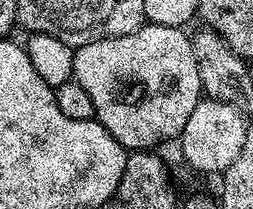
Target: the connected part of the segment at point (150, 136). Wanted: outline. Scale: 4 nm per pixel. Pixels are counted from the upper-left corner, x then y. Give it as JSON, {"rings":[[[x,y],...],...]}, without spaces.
{"rings":[[[144,23],[141,29],[131,34],[123,34],[122,36],[112,36],[111,38],[103,38],[95,42],[87,42],[83,47],[76,49],[73,53],[73,79],[79,82],[79,86],[83,86],[83,90],[87,90],[87,94],[91,98],[91,103],[97,111],[96,120],[100,122],[109,133],[117,139],[126,150],[153,150],[164,140],[176,141],[181,135],[183,126],[187,126],[187,118],[191,118],[191,110],[195,110],[195,106],[203,98],[201,83],[199,82],[199,62],[195,62],[195,50],[193,49],[193,41],[188,31],[172,28],[171,26],[159,26],[158,24]]]}

